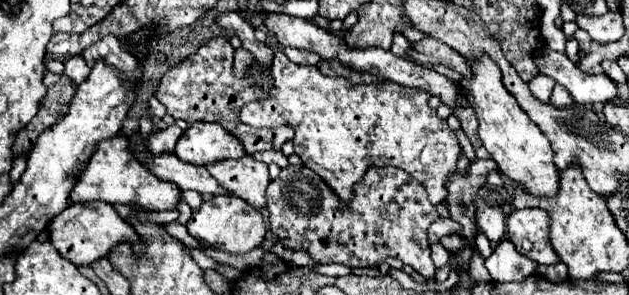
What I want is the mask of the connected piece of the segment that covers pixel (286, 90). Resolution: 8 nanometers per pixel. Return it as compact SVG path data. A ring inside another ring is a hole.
M275 51L271 63L273 75L273 89L265 101L249 101L241 107L241 121L251 127L277 127L289 125L295 131L293 145L295 153L301 157L303 165L317 171L331 189L341 199L351 199L353 185L363 179L369 165L395 165L413 179L417 179L429 193L429 201L433 205L445 201L447 197L447 183L453 173L457 173L457 157L463 153L457 135L441 121L435 111L427 105L429 97L427 91L413 91L409 87L395 85L391 81L383 83L361 83L353 85L345 77L327 77L313 65L297 65L287 59L283 51Z

